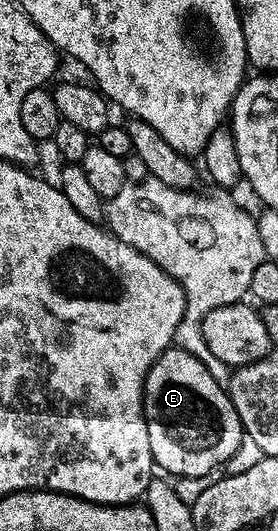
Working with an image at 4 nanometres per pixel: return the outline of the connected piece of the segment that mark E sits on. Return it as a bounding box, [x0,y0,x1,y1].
[145,348,243,476]

